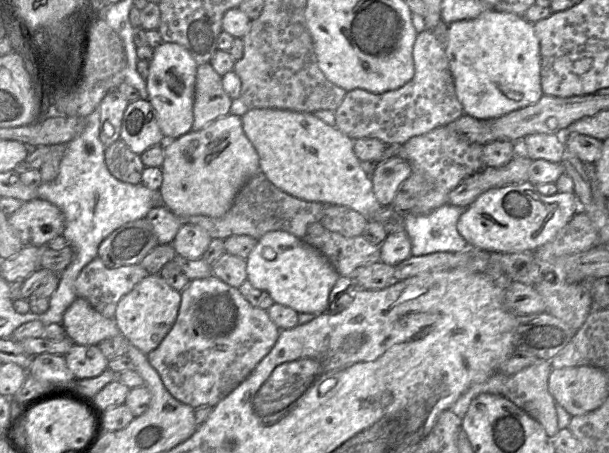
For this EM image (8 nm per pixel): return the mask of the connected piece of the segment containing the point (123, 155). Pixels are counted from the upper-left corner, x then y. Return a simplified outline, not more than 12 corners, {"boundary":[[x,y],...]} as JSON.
{"boundary":[[121,139],[105,149],[104,160],[117,180],[141,183],[140,155]]}

